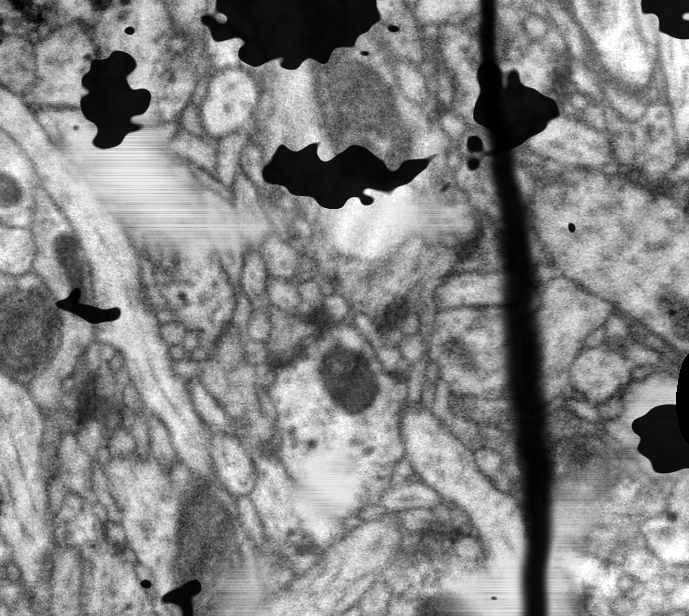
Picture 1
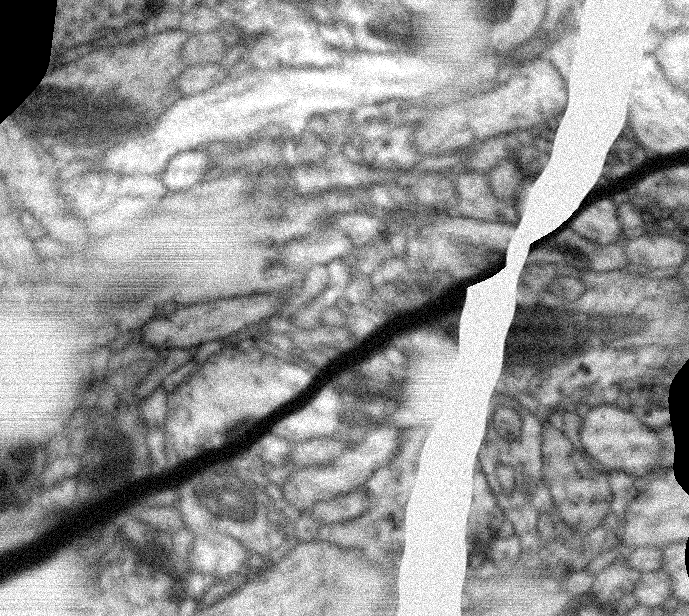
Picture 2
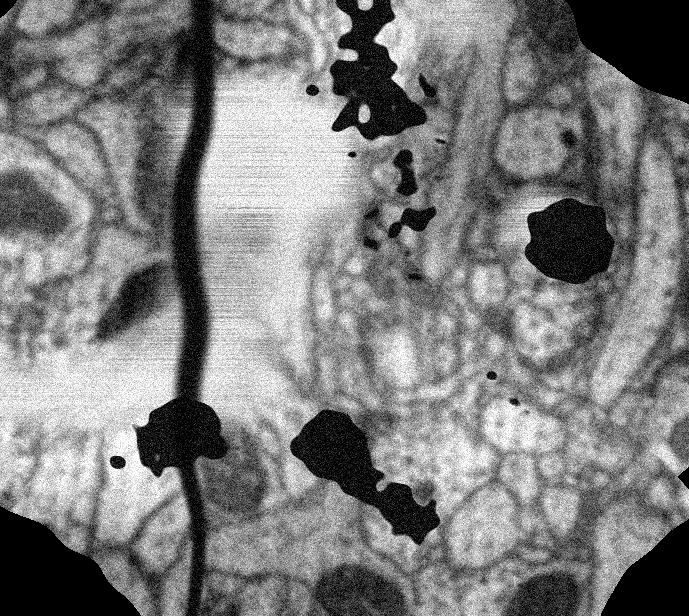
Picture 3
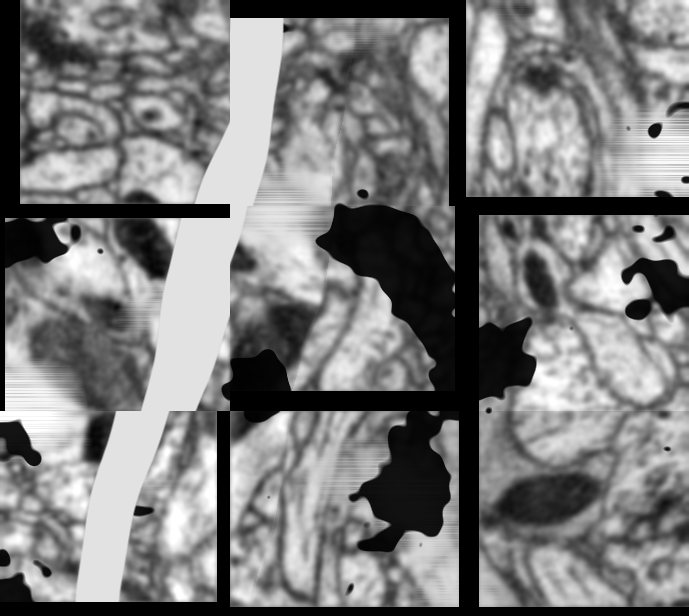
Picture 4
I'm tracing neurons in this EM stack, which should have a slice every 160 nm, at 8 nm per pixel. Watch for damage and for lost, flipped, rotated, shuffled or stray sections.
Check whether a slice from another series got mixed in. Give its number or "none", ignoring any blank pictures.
none

